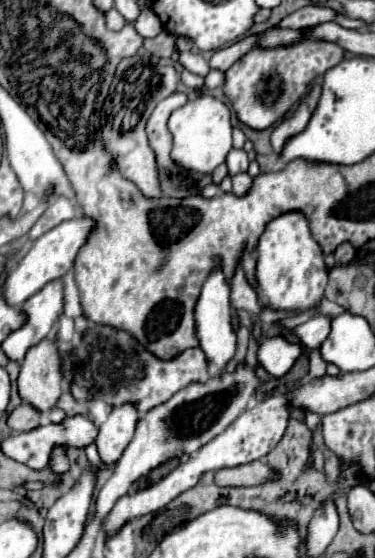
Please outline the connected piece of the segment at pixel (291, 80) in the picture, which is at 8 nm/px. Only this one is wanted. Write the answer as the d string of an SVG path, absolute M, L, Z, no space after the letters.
M312 39L278 49L252 49L226 71L224 93L232 101L234 111L244 125L258 131L268 129L286 115L292 103L304 97L318 75L324 75L330 67L338 65L342 57L344 51L336 43Z

